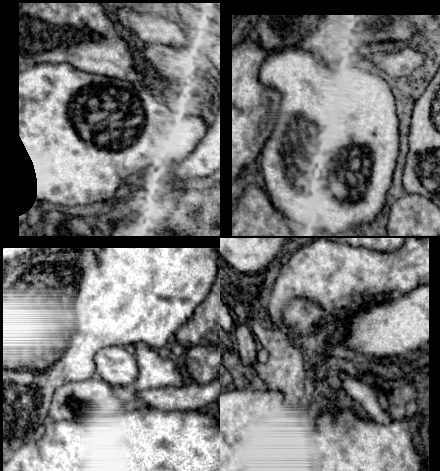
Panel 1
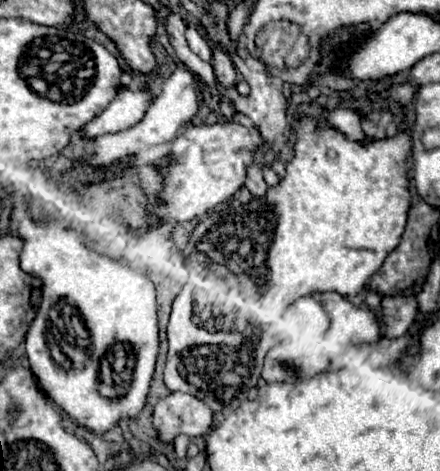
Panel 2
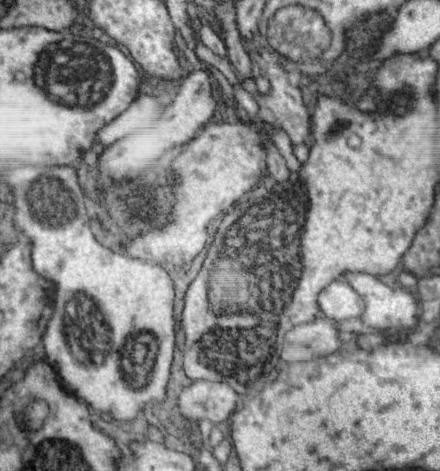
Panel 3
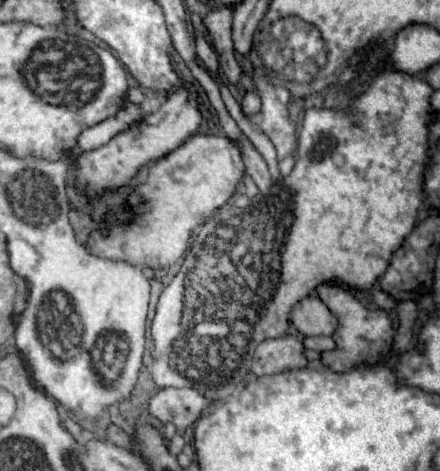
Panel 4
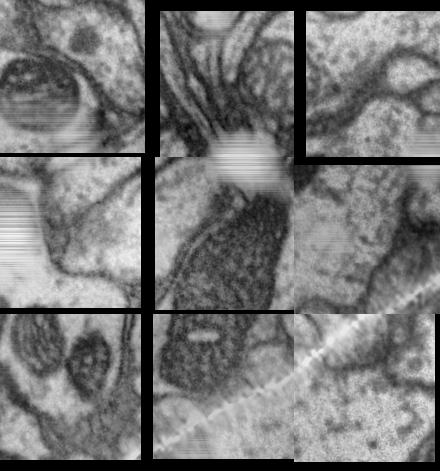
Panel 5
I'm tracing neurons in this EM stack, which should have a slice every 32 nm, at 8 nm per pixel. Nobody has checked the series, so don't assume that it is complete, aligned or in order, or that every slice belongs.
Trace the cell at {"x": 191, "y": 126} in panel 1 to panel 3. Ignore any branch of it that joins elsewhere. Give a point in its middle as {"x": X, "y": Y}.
{"x": 147, "y": 109}

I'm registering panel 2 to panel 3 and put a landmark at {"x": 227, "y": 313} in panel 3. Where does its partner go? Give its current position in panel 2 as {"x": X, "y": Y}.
{"x": 210, "y": 327}

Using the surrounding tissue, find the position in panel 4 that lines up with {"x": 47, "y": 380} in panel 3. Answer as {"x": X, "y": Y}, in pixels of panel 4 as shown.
{"x": 16, "y": 376}

